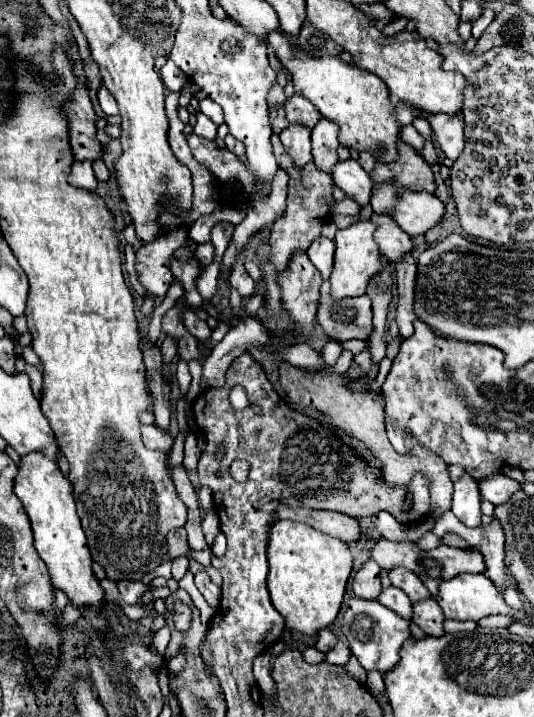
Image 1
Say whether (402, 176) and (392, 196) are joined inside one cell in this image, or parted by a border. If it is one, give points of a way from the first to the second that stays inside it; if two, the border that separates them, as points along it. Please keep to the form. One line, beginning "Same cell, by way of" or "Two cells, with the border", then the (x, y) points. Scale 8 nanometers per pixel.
Two cells, with the border (375, 186), (377, 186), (377, 184), (382, 184), (385, 182), (394, 182), (401, 190), (404, 191), (411, 191), (416, 193), (428, 192), (435, 194)

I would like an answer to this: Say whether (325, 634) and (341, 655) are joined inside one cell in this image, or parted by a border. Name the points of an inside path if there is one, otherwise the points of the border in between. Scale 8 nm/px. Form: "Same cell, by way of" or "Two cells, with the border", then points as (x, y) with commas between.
Two cells, with the border (326, 654), (329, 653), (332, 649), (334, 649), (336, 643), (340, 639)

